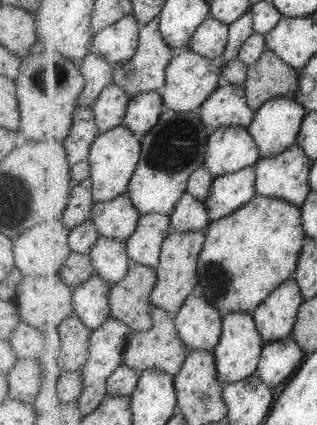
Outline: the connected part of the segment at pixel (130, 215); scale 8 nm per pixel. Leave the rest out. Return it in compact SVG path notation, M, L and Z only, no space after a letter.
M128 193L108 202L96 202L92 211L92 220L97 224L101 236L124 242L138 229L141 216Z

